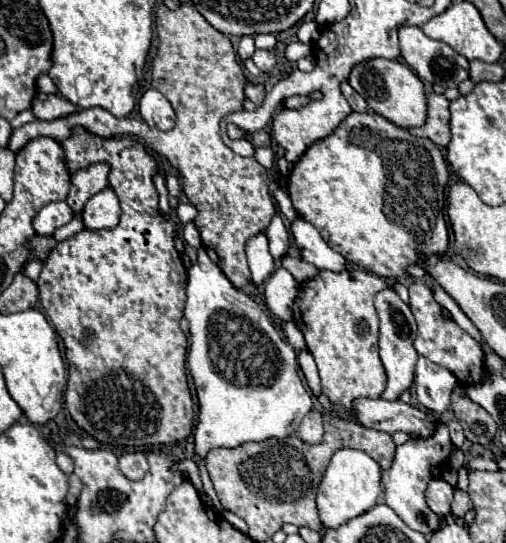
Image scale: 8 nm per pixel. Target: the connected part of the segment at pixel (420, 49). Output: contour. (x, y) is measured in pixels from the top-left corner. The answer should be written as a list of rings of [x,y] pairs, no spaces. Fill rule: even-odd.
[[[402,26],[398,28],[398,38],[400,38],[400,52],[404,62],[422,78],[432,84],[440,84],[444,88],[456,88],[462,80],[466,80],[468,74],[468,60],[458,54],[454,48],[450,48],[446,42],[438,42],[428,38],[420,28],[414,26]]]

